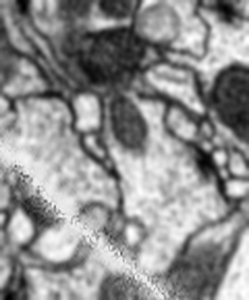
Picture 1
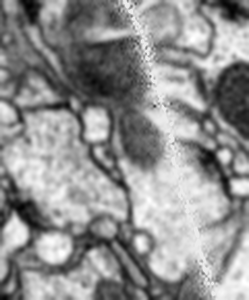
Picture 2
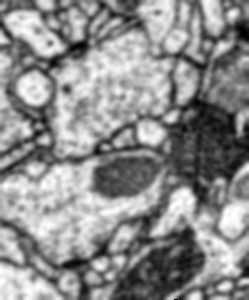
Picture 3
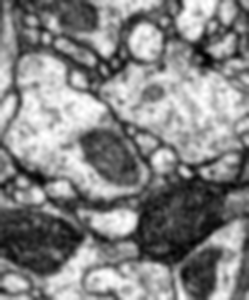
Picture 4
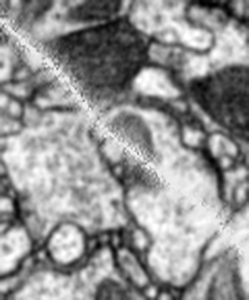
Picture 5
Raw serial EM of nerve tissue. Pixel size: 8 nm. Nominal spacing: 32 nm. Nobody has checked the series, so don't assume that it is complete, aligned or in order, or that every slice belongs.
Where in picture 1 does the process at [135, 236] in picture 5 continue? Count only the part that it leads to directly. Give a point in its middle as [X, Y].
[134, 233]

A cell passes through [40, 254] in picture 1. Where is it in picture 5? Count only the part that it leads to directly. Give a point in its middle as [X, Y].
[68, 243]

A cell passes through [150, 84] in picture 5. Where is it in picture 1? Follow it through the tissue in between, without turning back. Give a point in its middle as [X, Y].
[180, 84]

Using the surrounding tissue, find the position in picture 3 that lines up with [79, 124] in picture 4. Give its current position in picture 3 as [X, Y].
[75, 188]

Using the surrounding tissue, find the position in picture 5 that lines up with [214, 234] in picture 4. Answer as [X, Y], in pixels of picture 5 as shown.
[74, 29]

